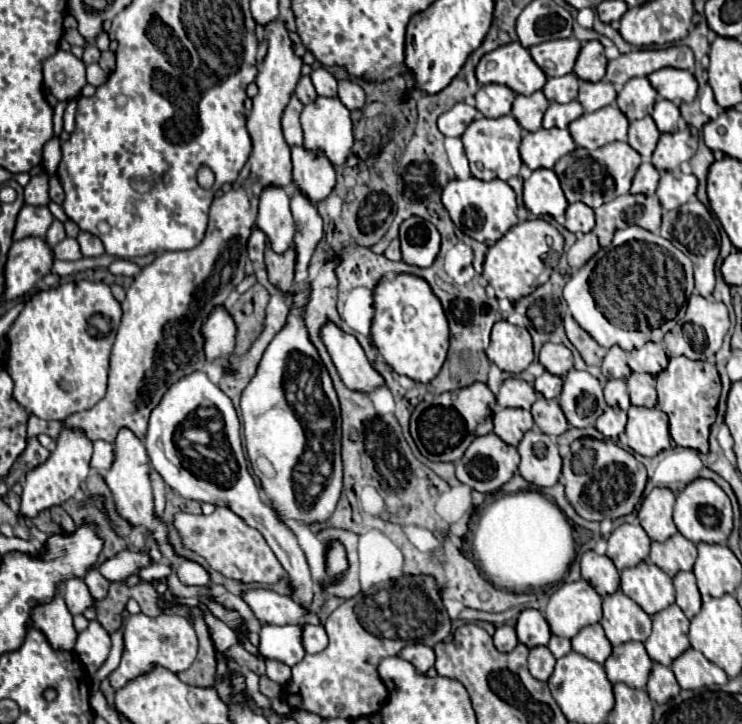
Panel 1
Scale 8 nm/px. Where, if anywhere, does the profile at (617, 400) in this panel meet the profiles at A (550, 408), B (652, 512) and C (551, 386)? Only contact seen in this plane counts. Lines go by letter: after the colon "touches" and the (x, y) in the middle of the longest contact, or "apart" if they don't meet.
A: apart
B: apart
C: apart

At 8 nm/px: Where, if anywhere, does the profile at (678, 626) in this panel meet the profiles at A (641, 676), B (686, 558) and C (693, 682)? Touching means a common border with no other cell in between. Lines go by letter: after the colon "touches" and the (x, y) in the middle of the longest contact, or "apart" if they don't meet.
A: touches (647, 653)
B: apart
C: touches (679, 655)

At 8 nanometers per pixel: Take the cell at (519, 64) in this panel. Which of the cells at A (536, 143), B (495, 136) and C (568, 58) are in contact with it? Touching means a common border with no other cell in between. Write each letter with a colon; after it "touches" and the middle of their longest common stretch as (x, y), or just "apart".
A: apart
B: apart
C: touches (537, 63)

